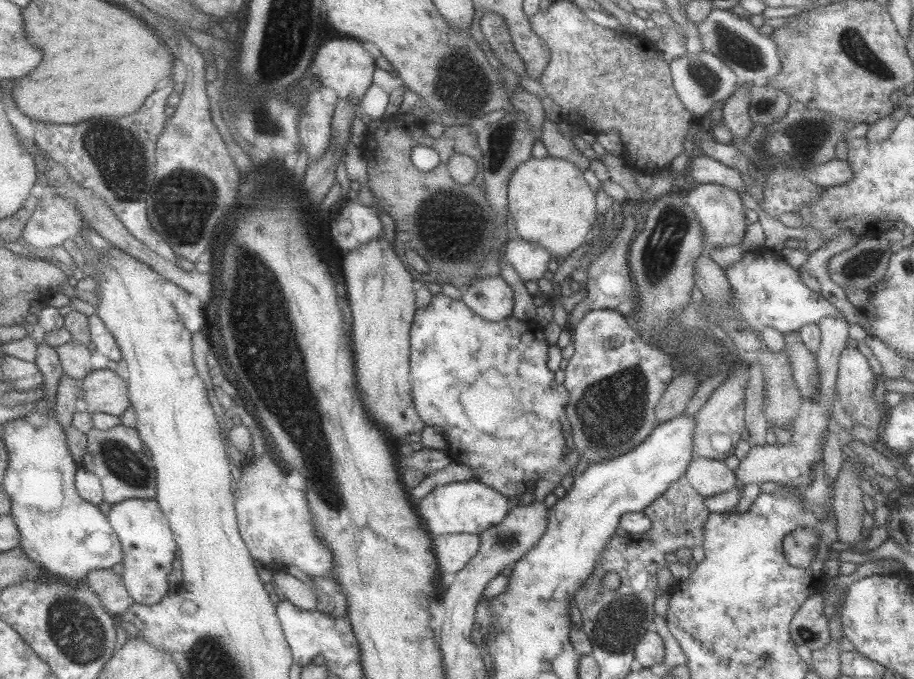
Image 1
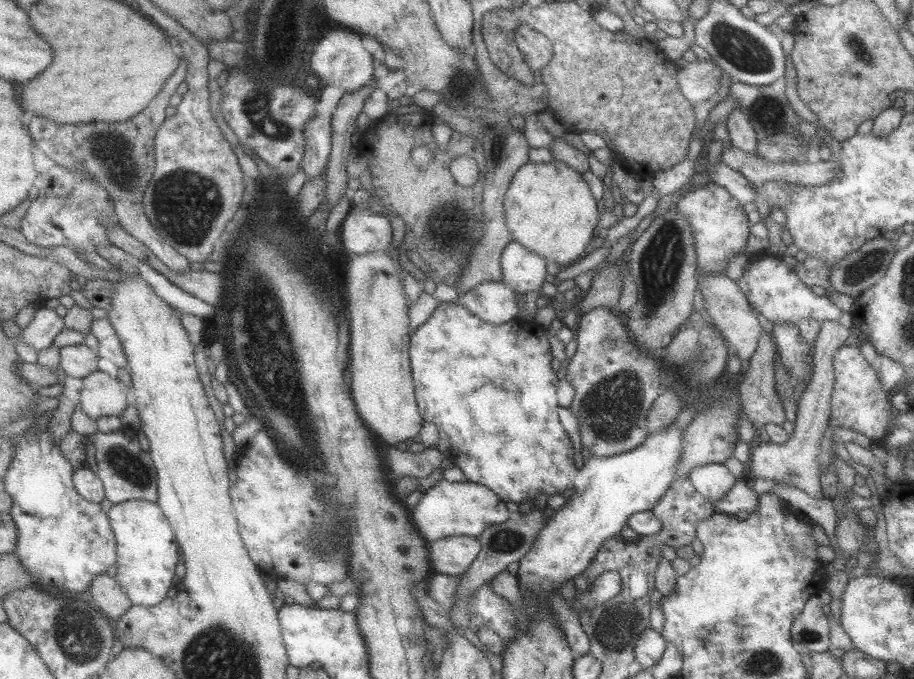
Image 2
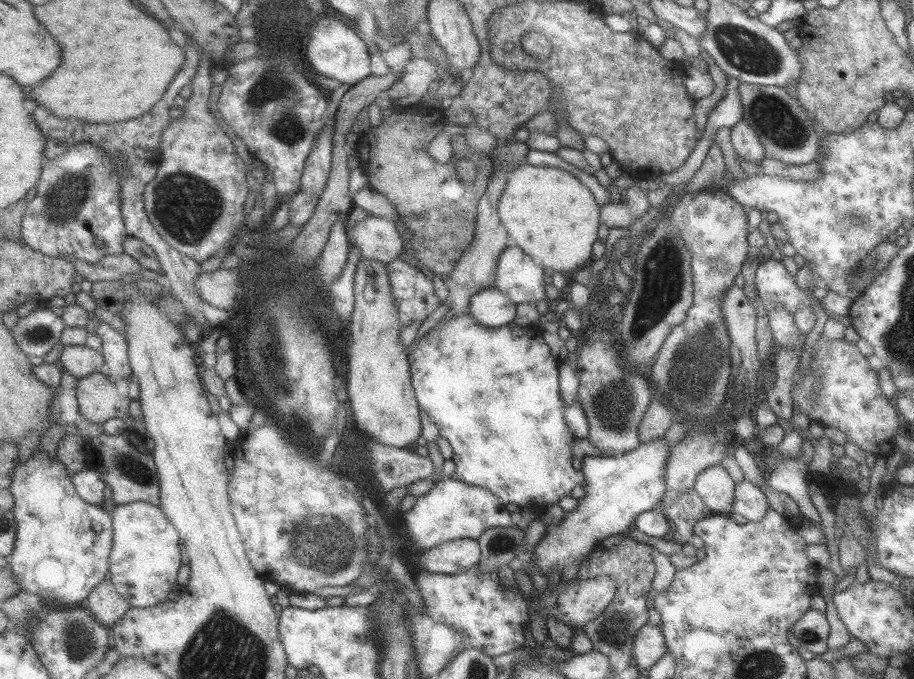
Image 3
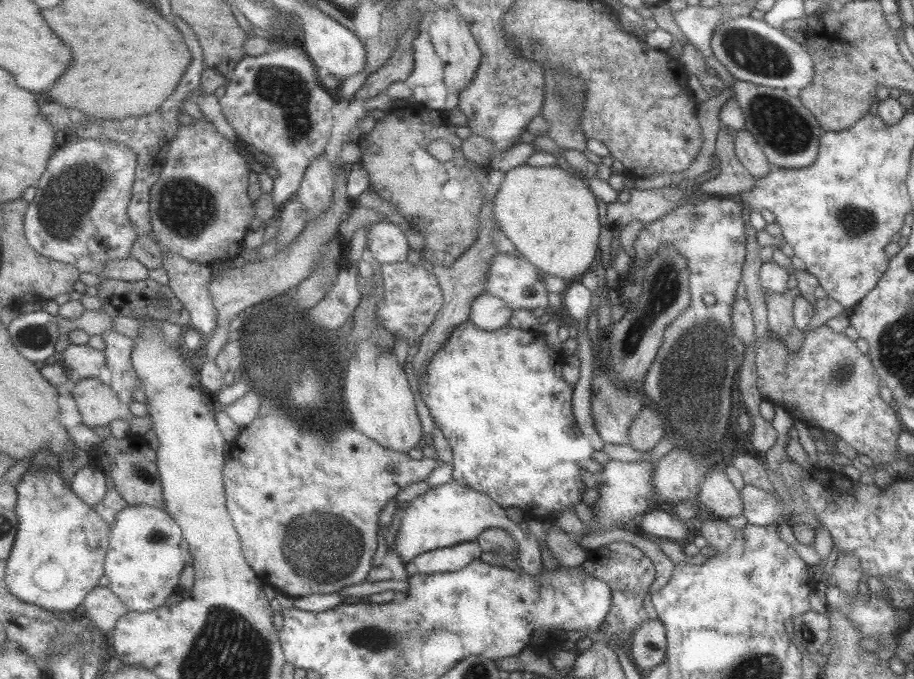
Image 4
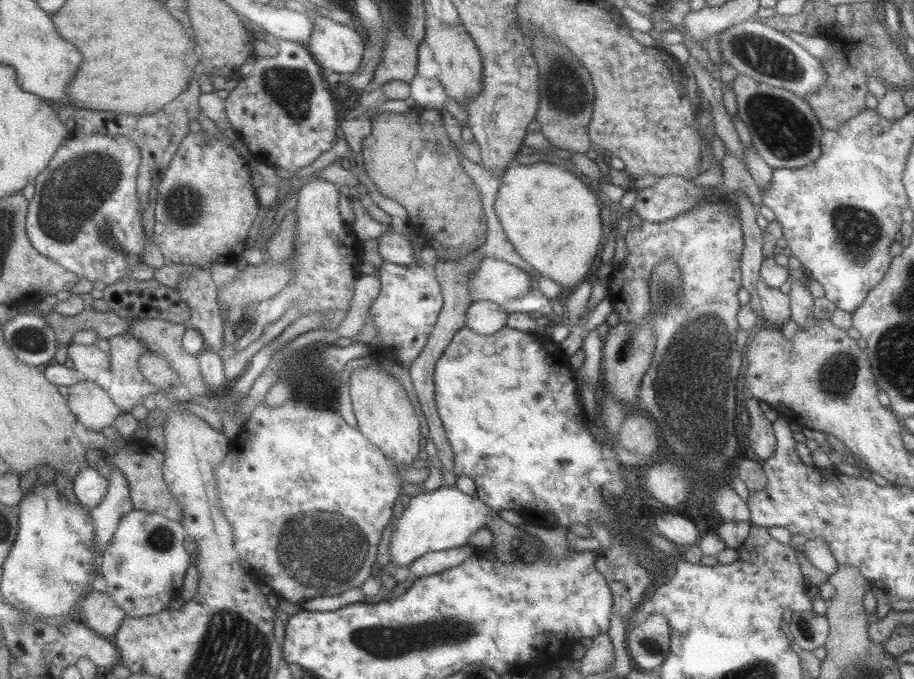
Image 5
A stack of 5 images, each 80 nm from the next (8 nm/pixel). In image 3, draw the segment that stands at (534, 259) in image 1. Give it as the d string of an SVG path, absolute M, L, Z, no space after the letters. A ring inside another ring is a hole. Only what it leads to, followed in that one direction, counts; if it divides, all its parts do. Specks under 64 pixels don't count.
M509 243L499 254L496 266L496 281L492 284L503 291L515 304L520 302L537 303L547 300L543 286L543 267L527 256L517 245Z

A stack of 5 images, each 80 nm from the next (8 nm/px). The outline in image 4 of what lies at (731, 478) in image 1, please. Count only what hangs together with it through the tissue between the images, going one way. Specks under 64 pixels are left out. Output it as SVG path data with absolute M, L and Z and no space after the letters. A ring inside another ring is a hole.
M721 466L712 467L700 482L696 499L723 519L742 514L741 501Z

